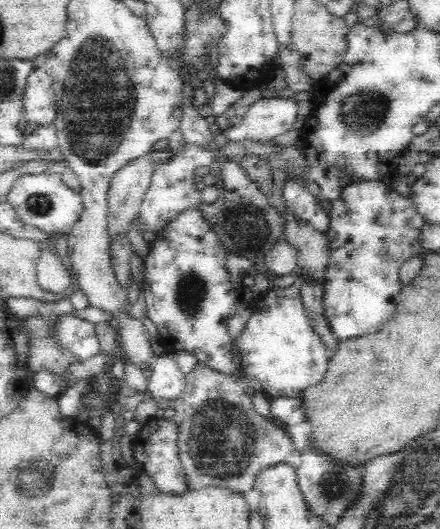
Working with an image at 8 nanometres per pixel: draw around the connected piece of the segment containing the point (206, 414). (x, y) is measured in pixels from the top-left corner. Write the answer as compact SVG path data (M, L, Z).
M197 362L186 375L186 385L179 398L167 401L154 396L147 388L121 400L128 414L144 401L156 403L158 409L174 411L175 450L179 476L186 492L218 488L245 496L254 490L256 479L264 471L282 465L294 451L290 435L256 411L252 397L246 394L246 387L235 374L221 373Z

